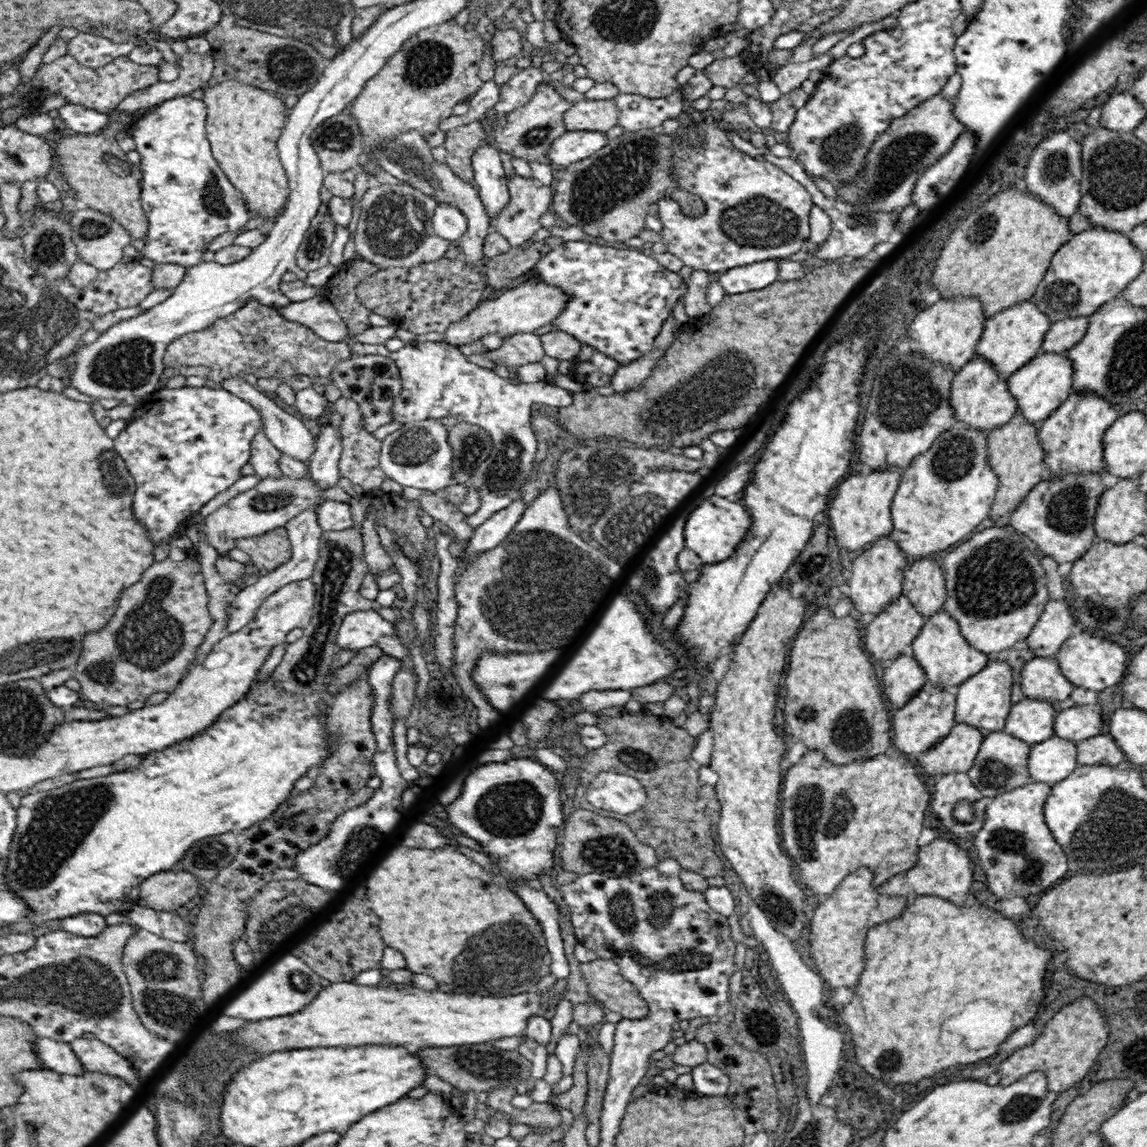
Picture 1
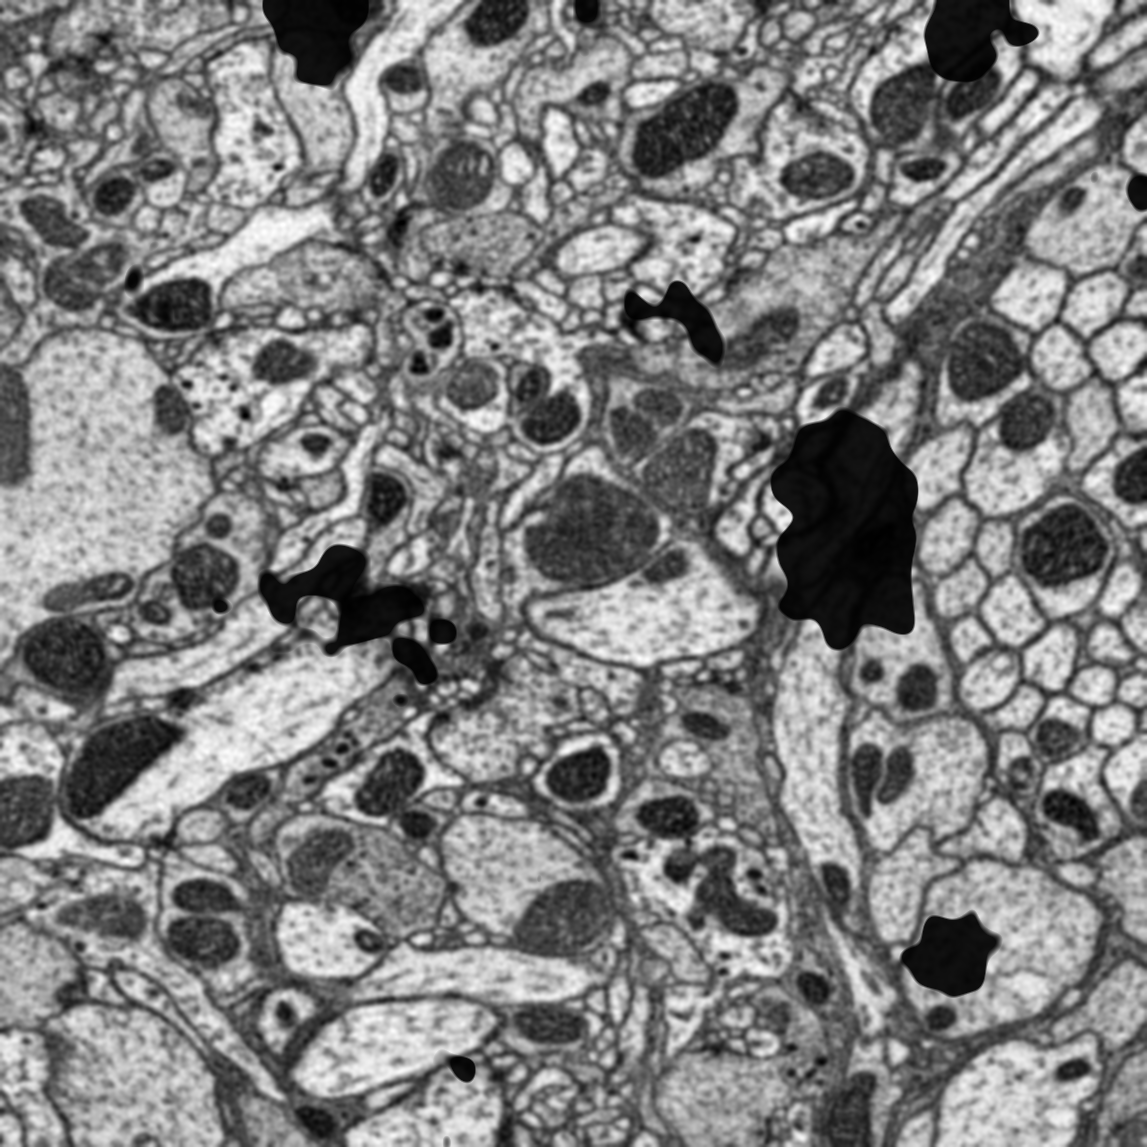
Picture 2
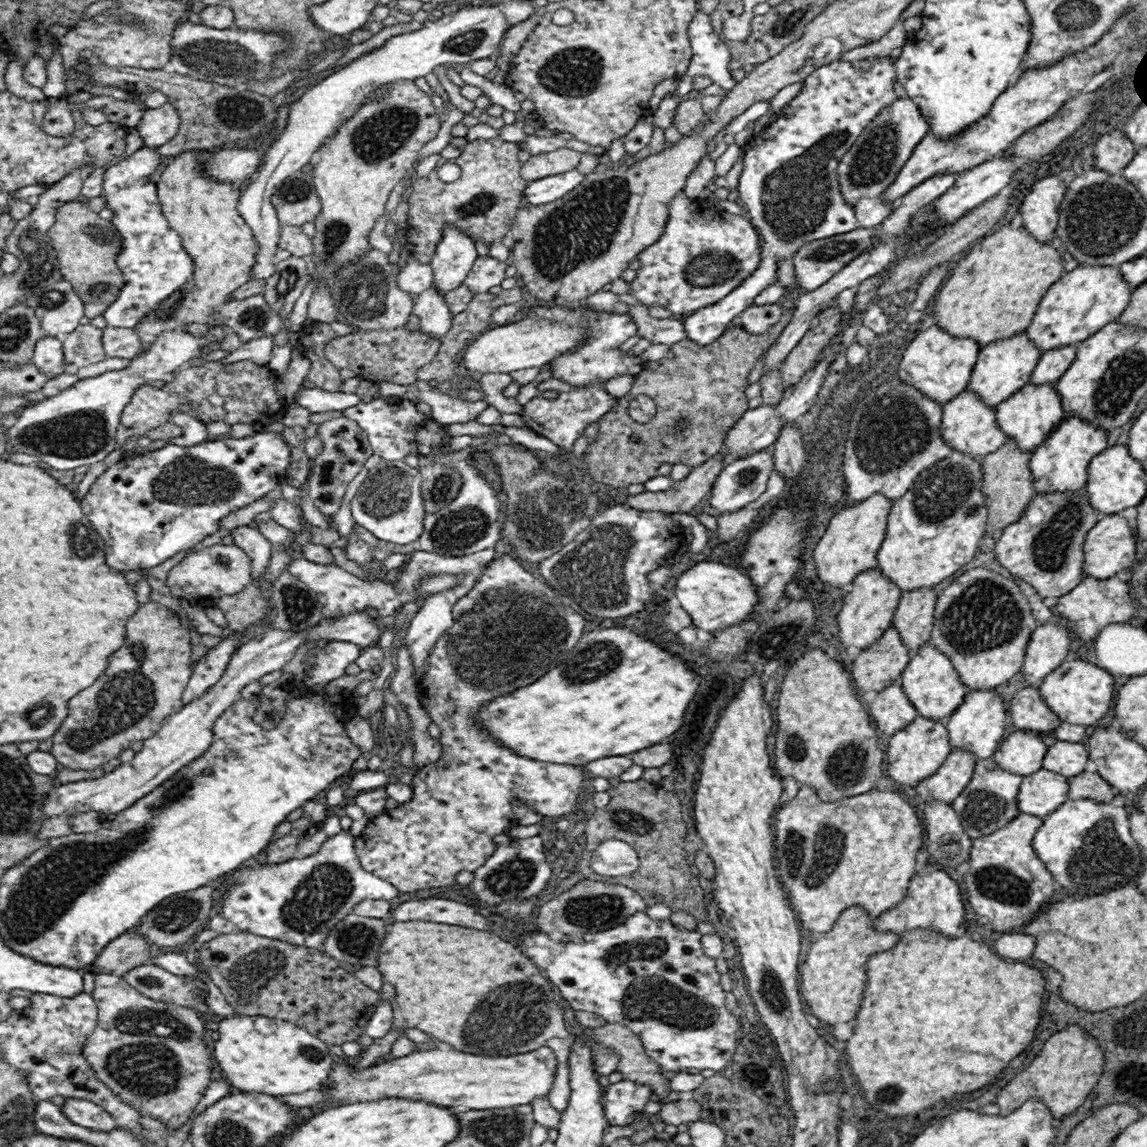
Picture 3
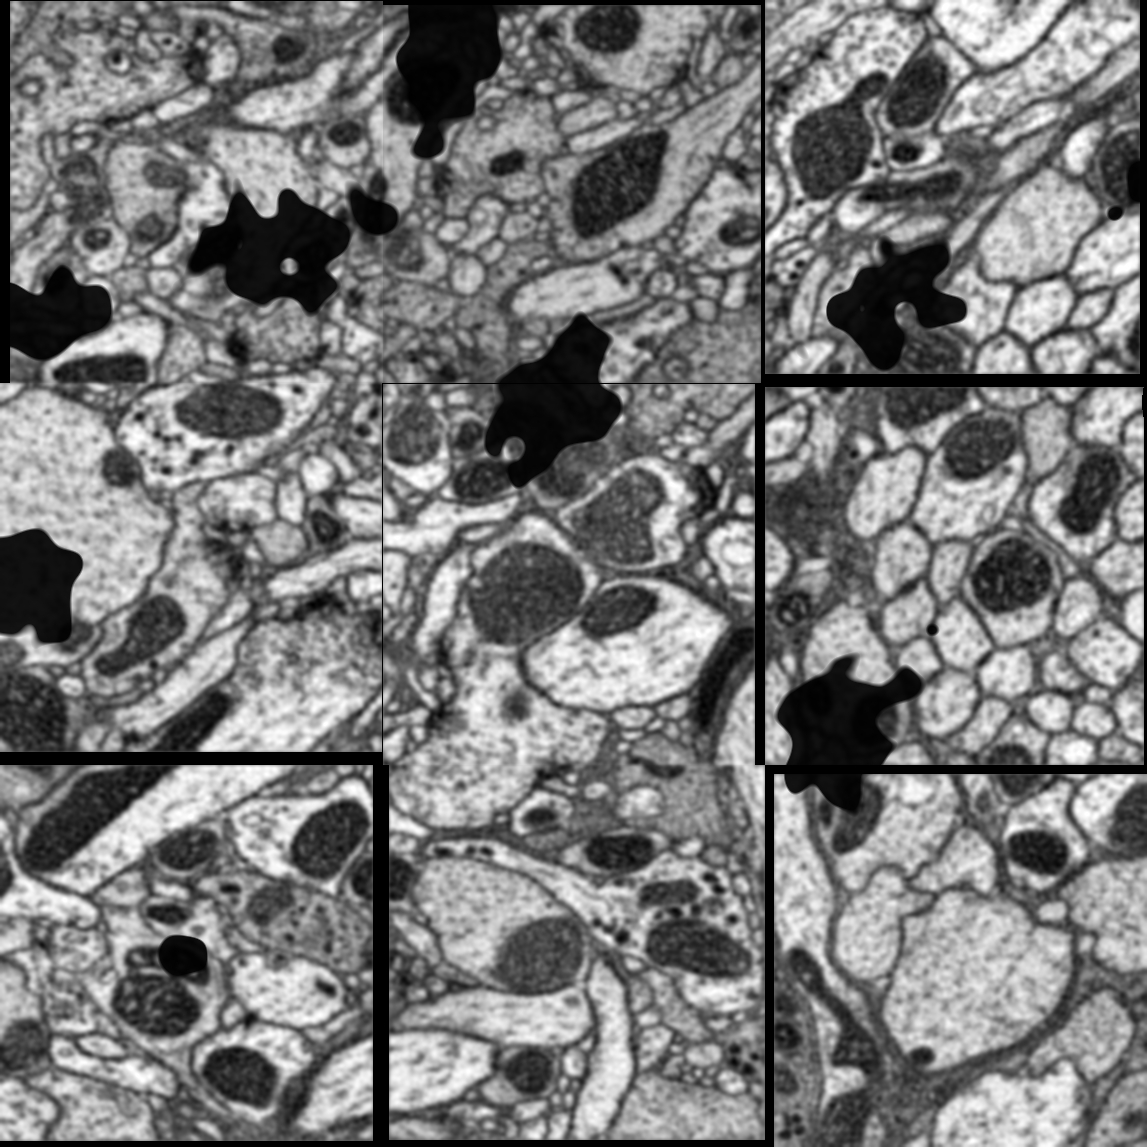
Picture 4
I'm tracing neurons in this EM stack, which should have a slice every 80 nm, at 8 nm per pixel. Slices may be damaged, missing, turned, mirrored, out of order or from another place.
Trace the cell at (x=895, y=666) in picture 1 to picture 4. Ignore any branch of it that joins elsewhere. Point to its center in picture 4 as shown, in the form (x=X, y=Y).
(x=917, y=660)

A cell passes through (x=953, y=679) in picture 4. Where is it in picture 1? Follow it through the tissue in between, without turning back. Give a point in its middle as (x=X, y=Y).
(x=926, y=718)

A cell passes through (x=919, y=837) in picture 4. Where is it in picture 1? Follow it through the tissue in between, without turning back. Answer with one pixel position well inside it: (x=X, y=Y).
(x=867, y=815)

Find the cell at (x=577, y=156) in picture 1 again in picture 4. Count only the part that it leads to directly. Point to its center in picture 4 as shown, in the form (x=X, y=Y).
(x=581, y=143)

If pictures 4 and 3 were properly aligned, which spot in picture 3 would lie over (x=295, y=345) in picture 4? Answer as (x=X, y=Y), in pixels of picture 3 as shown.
(x=250, y=405)

